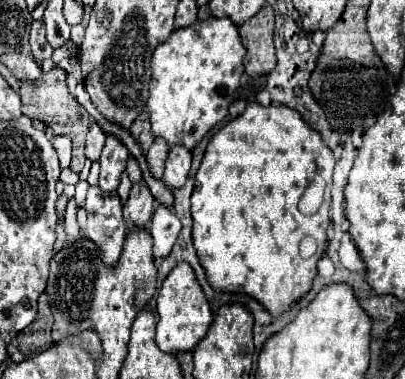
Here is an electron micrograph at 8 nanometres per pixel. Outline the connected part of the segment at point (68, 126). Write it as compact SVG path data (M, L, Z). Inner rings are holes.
M55 67L49 73L43 73L41 79L37 79L37 81L23 81L19 95L21 95L21 101L23 101L23 115L27 115L31 119L39 119L47 127L51 127L55 135L65 135L73 141L71 171L81 173L81 169L85 165L83 149L85 149L85 135L89 131L89 113L83 111L77 105L77 101L71 97L65 79L67 79L67 73L59 67Z

